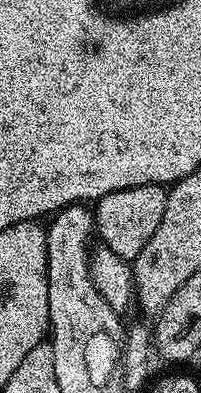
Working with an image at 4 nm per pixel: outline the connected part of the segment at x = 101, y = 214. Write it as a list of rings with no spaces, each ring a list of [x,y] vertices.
[[[154,183],[137,185],[133,189],[117,189],[117,193],[109,193],[98,199],[93,207],[98,242],[104,247],[113,249],[117,257],[134,261],[141,253],[141,249],[145,249],[149,237],[157,233],[157,225],[161,225],[167,193],[166,186]]]

